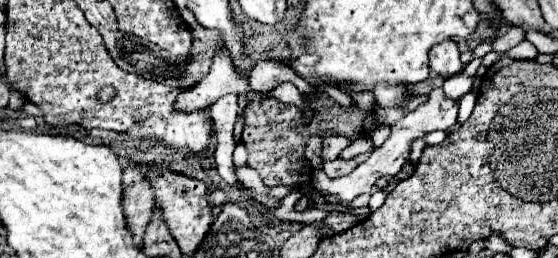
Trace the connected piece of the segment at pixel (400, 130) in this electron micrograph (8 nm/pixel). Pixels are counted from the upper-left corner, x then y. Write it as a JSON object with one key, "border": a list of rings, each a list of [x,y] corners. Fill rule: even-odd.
{"border":[[[435,88],[427,102],[417,106],[413,112],[409,112],[405,118],[401,118],[399,122],[395,122],[391,126],[391,134],[389,138],[385,140],[385,144],[381,148],[375,148],[371,158],[363,164],[359,164],[351,174],[347,176],[339,176],[339,178],[333,178],[329,180],[325,176],[325,172],[321,170],[321,194],[323,196],[329,196],[329,194],[335,194],[343,200],[343,204],[349,204],[355,196],[363,194],[363,192],[371,192],[371,188],[375,186],[375,182],[383,176],[395,176],[401,172],[401,168],[409,162],[409,152],[411,152],[411,142],[417,140],[417,138],[423,138],[427,132],[433,132],[433,130],[447,130],[449,126],[453,126],[457,122],[457,112],[459,112],[459,100],[453,100],[453,98],[447,98],[443,88]]]}

